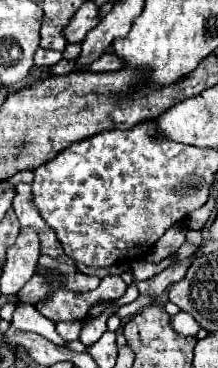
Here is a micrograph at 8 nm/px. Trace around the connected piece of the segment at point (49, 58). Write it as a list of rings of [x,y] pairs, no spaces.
[[[39,48],[39,50],[35,52],[35,56],[33,56],[33,64],[35,64],[35,66],[49,68],[49,66],[57,64],[61,58],[63,58],[63,54],[61,54],[61,52],[55,52],[55,50],[43,50],[43,48]]]

